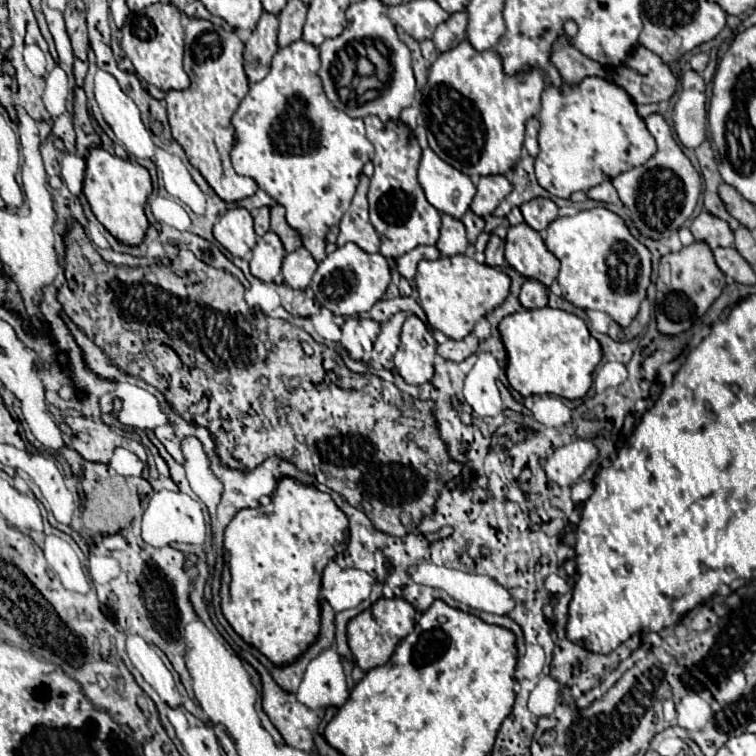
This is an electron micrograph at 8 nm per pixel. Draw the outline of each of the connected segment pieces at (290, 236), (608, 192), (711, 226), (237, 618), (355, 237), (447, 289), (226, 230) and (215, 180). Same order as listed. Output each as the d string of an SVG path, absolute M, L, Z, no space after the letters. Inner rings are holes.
M281 204L271 208L271 230L281 238L287 252L293 252L301 246L301 234L297 234L297 230L285 222L285 208Z
M609 180L603 182L601 186L595 186L593 190L589 190L587 196L593 198L593 200L609 202L609 204L619 204L619 196L617 196L617 192L615 192L615 188L613 188L613 184Z
M703 210L691 224L691 232L695 240L705 240L711 248L717 246L733 246L733 230L729 224L707 210Z
M279 478L277 480L277 490L271 496L271 502L267 506L257 506L257 508L243 508L241 512L235 514L235 518L229 522L229 526L225 528L225 548L229 550L229 570L231 570L231 584L229 584L229 594L227 600L221 602L221 610L225 614L225 618L229 620L229 624L233 626L233 630L249 644L253 644L255 648L259 648L273 664L283 666L285 662L293 662L301 656L301 652L317 640L317 630L319 630L319 588L321 588L321 574L323 568L327 566L329 560L333 560L339 552L343 552L347 548L347 538L349 538L349 518L347 514L333 502L333 498L321 490L317 490L313 484L303 484L295 478Z
M361 174L357 192L351 200L351 206L339 222L337 246L355 242L365 252L379 252L381 242L379 242L379 236L377 236L373 224L369 222L369 214L367 214L367 188L369 188L369 178L365 174Z
M441 256L437 260L421 260L415 276L419 288L419 304L427 314L427 322L453 340L463 340L479 318L497 308L509 294L511 278L493 266L479 264L469 256Z
M241 206L229 208L213 226L213 234L221 246L239 258L247 258L249 250L257 244L253 218L249 210Z
M191 18L187 24L187 36L185 36L185 72L191 78L191 86L187 90L169 90L165 96L167 102L167 114L173 138L183 146L189 162L203 174L203 178L209 182L209 186L217 192L217 196L225 202L237 202L243 198L249 198L257 190L257 182L249 176L239 176L229 160L229 154L235 146L235 130L231 124L231 116L237 110L239 102L249 92L249 80L243 70L243 42L233 30L225 30L223 26L213 24L211 20L203 18Z

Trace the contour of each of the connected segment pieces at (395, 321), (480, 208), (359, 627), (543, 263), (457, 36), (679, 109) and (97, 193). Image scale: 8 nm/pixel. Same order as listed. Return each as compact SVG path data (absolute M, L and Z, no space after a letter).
M397 312L387 322L381 324L381 334L373 346L373 358L371 358L373 364L381 364L387 370L393 368L393 354L399 346L401 328L407 316L409 316L407 312Z
M497 174L497 176L481 176L477 184L477 194L471 202L471 210L477 216L493 214L493 210L499 206L499 202L513 190L513 184Z
M379 598L377 602L371 604L369 610L363 610L357 614L349 626L347 626L347 636L349 636L349 646L355 656L355 662L361 666L361 670L371 670L375 666L383 666L399 640L403 640L409 632L413 632L415 626L415 610L405 602L403 598Z
M525 222L509 228L505 258L521 276L537 278L545 286L551 286L559 274L557 258L547 250L541 234Z
M465 10L451 14L449 20L445 20L441 26L437 26L437 30L433 34L433 42L437 46L437 52L445 52L445 50L457 46L465 38L465 30L467 30Z
M695 70L683 74L683 90L673 110L673 122L683 146L697 148L705 140L707 112L705 112L705 82Z
M91 148L87 158L83 194L97 216L97 220L115 236L121 244L139 246L149 228L149 220L145 216L145 202L151 194L151 176L147 168L121 160L103 148Z

